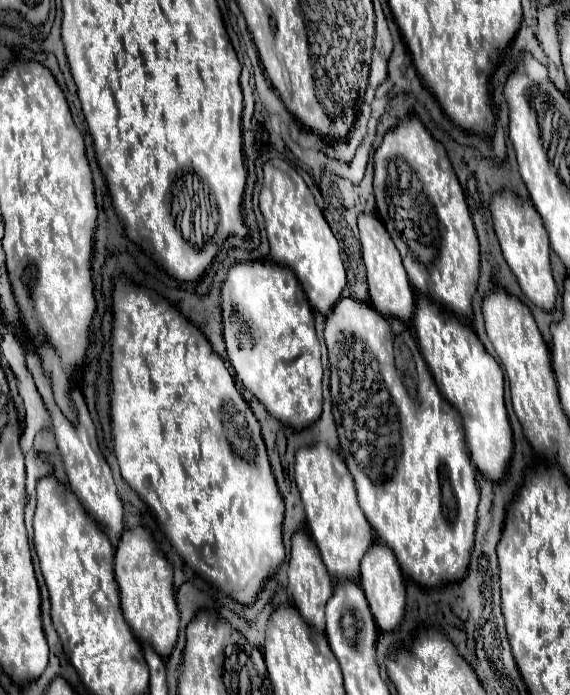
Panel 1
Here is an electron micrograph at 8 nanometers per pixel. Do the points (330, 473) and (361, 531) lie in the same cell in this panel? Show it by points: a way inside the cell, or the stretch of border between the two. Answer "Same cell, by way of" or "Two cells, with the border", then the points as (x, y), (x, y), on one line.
Same cell, by way of (329, 500), (337, 514)

